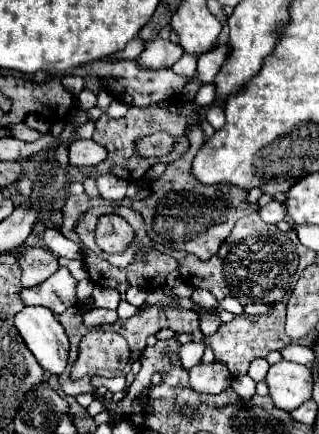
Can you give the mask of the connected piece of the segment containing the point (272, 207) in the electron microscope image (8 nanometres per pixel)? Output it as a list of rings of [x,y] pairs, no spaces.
[[[269,202],[269,204],[265,204],[265,206],[259,210],[261,220],[267,222],[267,224],[277,224],[279,220],[283,220],[285,214],[287,214],[287,210],[285,210],[285,206],[283,206],[281,202]]]

